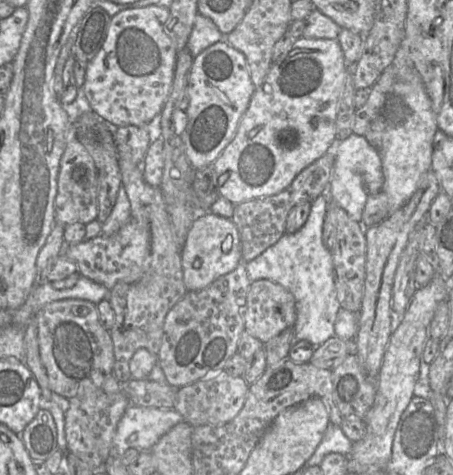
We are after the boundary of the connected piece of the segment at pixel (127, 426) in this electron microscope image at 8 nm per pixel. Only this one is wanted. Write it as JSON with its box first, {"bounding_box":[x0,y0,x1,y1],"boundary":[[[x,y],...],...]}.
{"bounding_box":[111,405,182,456],"boundary":[[[130,405],[118,422],[111,456],[122,456],[128,449],[150,451],[164,434],[182,420],[174,409]]]}

